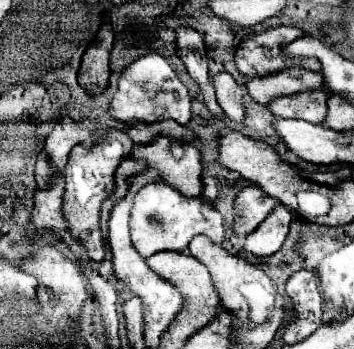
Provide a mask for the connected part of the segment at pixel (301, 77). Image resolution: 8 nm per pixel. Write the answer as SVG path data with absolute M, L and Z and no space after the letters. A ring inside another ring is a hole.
M303 68L283 70L263 78L247 78L247 92L251 94L253 100L261 104L269 104L269 100L275 100L277 96L289 96L307 90L323 90L325 94L329 94L327 88L321 84L319 72Z

